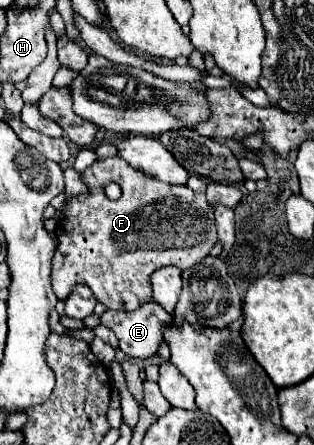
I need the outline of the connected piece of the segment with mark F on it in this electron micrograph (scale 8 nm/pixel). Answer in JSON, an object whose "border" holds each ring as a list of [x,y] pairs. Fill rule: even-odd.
{"border":[[[108,157],[94,161],[84,173],[82,181],[88,185],[88,195],[76,195],[66,201],[64,217],[56,227],[58,247],[52,257],[52,289],[60,301],[72,293],[78,283],[84,283],[92,289],[94,297],[114,311],[134,311],[140,303],[152,301],[152,285],[150,275],[164,267],[176,265],[180,269],[194,267],[200,259],[204,259],[210,249],[216,245],[216,227],[214,227],[214,211],[204,199],[204,193],[194,193],[186,185],[166,185],[148,175],[140,175],[140,171],[132,169],[124,159]],[[106,183],[118,183],[122,189],[122,197],[118,201],[110,201],[104,195]]]}

